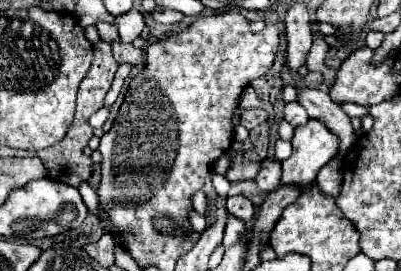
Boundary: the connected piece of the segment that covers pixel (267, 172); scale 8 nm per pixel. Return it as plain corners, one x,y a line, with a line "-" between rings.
273,158
261,160
261,170
259,170
255,182
257,182
259,188
263,188
267,192
279,188
279,182
281,182
281,162
273,160

